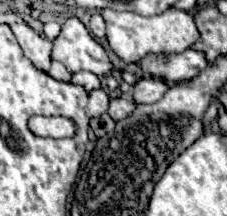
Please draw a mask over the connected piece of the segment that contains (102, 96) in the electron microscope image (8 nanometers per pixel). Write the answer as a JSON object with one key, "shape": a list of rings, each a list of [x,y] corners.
{"shape":[[[101,88],[89,92],[89,104],[87,104],[89,118],[99,118],[101,114],[107,112],[107,106],[109,106],[109,96]]]}

